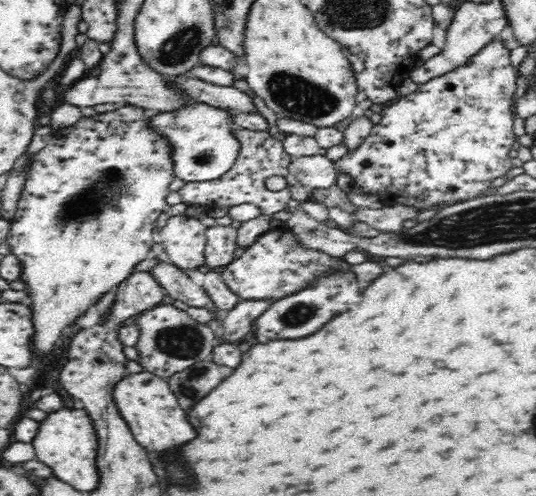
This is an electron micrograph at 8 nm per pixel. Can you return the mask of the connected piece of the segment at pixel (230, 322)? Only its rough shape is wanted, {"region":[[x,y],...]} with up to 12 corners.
{"region":[[240,299],[223,319],[224,340],[251,332],[272,302]]}

